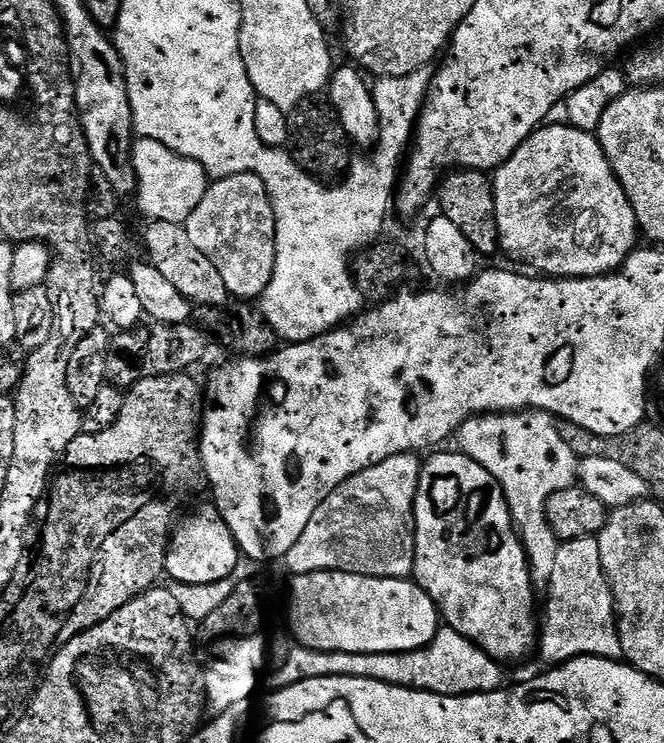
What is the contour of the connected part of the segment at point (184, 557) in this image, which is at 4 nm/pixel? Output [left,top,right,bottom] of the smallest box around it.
[164,512,240,585]

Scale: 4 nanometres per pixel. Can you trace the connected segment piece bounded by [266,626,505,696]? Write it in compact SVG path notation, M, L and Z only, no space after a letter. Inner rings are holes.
M441 627L435 638L425 648L413 652L379 652L378 654L346 654L345 652L319 652L313 648L293 647L288 653L286 662L278 669L269 671L269 693L277 692L283 688L294 686L310 678L326 678L327 676L345 676L346 678L370 678L378 682L386 682L403 688L413 688L419 692L433 692L439 696L469 696L479 692L495 692L505 683L501 661L487 656L474 641L460 636L450 627Z

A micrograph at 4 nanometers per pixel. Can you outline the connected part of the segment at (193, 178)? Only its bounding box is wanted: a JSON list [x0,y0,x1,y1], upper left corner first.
[131,138,210,224]

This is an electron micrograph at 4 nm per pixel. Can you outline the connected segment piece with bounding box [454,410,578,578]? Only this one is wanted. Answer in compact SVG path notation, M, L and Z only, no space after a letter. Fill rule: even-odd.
M535 410L473 414L456 429L455 440L455 447L459 451L474 462L478 462L478 466L490 470L492 477L499 482L512 515L512 526L516 529L516 535L520 537L520 545L528 556L528 567L533 577L547 578L554 570L554 558L558 556L561 541L556 539L554 530L549 526L544 507L551 496L558 494L558 490L571 488L578 480L578 458L574 450L570 450L570 446L566 446L566 442L562 439L559 423L549 412Z

